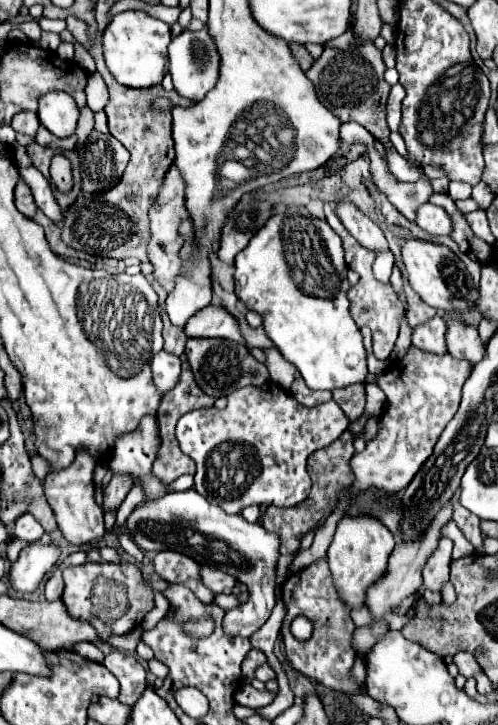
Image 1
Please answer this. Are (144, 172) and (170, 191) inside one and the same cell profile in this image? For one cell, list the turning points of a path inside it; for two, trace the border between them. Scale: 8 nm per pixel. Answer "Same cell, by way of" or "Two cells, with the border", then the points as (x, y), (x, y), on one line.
Two cells, with the border (148, 260), (145, 250), (149, 241), (148, 209), (154, 204), (157, 192), (164, 184), (166, 173), (173, 164)

